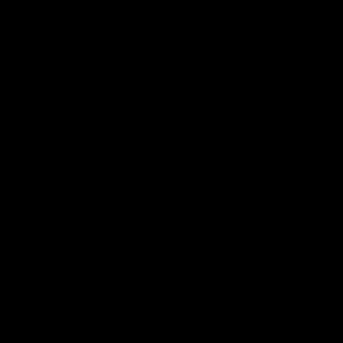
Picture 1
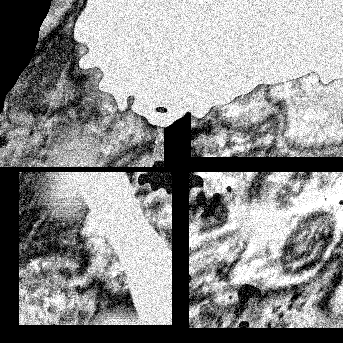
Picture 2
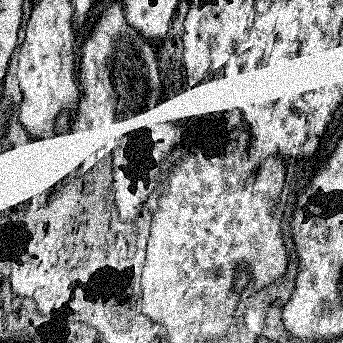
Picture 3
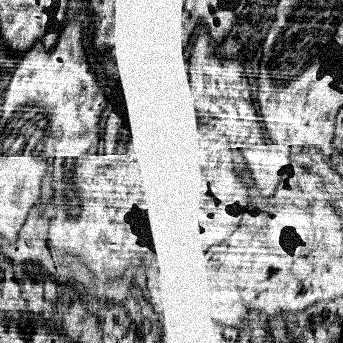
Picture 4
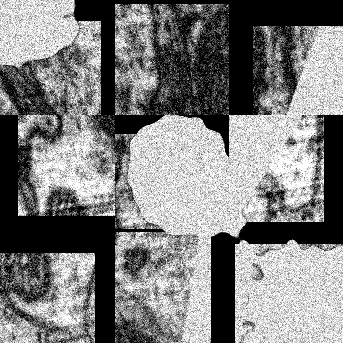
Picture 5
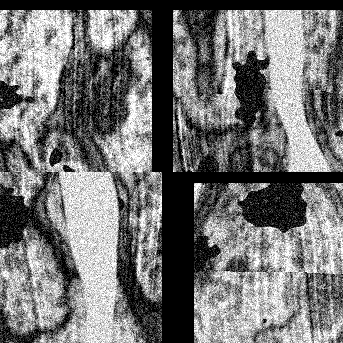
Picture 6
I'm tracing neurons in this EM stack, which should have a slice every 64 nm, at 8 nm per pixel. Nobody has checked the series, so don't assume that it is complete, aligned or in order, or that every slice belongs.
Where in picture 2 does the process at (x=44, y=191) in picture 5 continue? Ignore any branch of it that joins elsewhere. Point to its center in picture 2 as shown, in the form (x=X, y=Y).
(x=323, y=178)

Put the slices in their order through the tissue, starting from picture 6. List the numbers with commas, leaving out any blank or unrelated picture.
6, 3, 2, 5, 4

